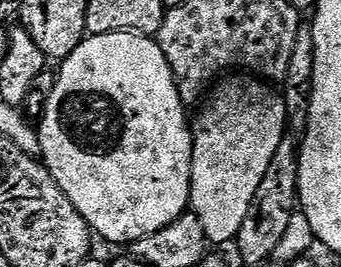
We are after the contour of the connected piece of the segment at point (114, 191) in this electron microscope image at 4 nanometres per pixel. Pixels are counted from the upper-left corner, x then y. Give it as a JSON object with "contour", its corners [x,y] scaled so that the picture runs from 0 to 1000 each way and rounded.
{"contour":[[[331,120],[328,127],[273,127],[246,142],[238,169],[214,191],[205,210],[182,221],[179,243],[170,251],[161,281],[161,326],[155,330],[155,360],[144,360],[144,390],[132,404],[126,438],[111,446],[109,498],[114,506],[114,577],[120,603],[135,622],[138,640],[155,659],[155,674],[179,704],[179,719],[191,719],[191,734],[202,734],[202,749],[214,764],[214,779],[226,779],[226,794],[238,794],[238,809],[252,824],[255,843],[267,850],[282,880],[290,876],[314,906],[364,906],[381,914],[413,899],[425,884],[437,884],[449,869],[472,869],[472,854],[484,854],[496,839],[507,839],[507,824],[519,824],[531,805],[551,798],[560,764],[560,588],[566,584],[566,472],[554,453],[554,427],[548,442],[551,401],[537,390],[531,360],[522,356],[519,315],[513,311],[513,285],[507,255],[496,247],[496,228],[484,217],[481,195],[466,176],[463,154],[452,139],[425,127],[370,127],[367,120]]]}

